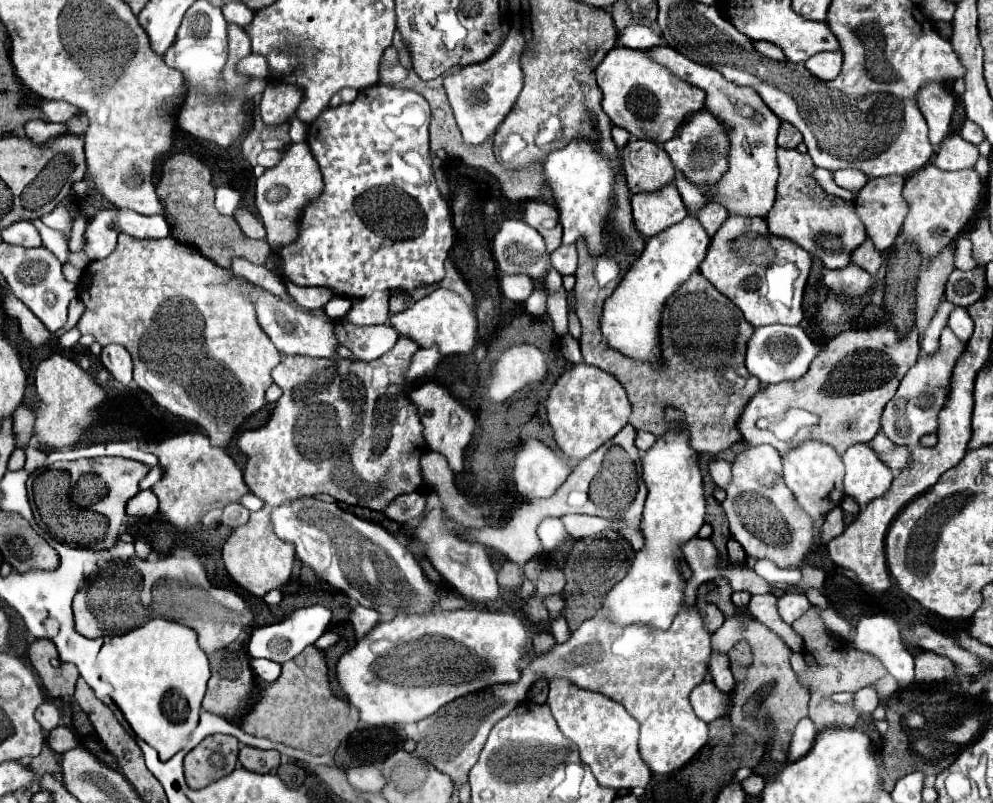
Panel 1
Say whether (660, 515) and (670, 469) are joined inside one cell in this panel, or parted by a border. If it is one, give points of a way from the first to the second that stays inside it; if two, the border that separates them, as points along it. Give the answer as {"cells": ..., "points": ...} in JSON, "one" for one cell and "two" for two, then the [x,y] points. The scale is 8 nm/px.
{"cells":"one","points":[[661,492]]}

